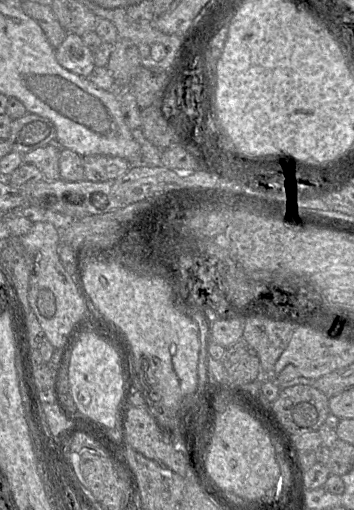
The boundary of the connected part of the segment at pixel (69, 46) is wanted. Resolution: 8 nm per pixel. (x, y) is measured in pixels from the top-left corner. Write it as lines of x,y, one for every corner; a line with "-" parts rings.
67,33
56,48
56,59
65,69
82,77
88,77
95,68
93,52
84,44
81,36
74,33

